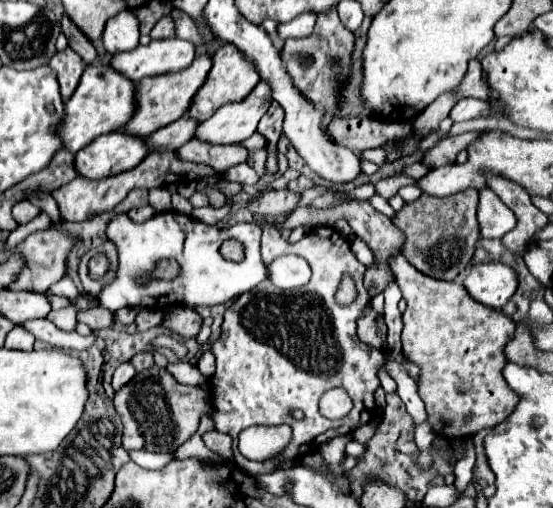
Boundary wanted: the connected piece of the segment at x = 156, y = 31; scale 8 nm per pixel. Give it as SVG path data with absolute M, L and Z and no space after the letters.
M164 16L150 32L150 38L152 40L158 40L158 38L166 38L166 36L174 36L174 22L170 16Z

